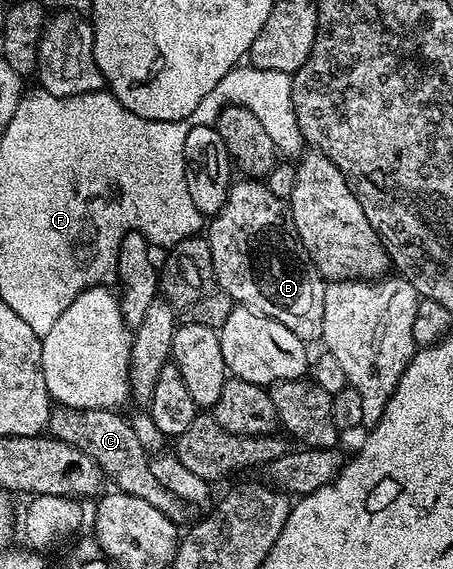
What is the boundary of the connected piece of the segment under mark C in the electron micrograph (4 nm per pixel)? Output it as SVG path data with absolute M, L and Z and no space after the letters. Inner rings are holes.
M55 406L51 409L47 427L54 439L65 442L69 446L77 446L77 450L81 450L87 455L99 468L100 473L106 479L108 476L115 483L112 485L118 491L149 502L149 506L161 510L161 514L165 514L165 518L169 518L176 526L186 525L192 519L192 505L186 504L175 494L169 494L169 490L165 490L165 486L161 486L161 482L157 482L157 478L153 478L149 453L141 446L137 434L133 434L132 421L119 415L123 414L108 408L81 410L80 408Z

